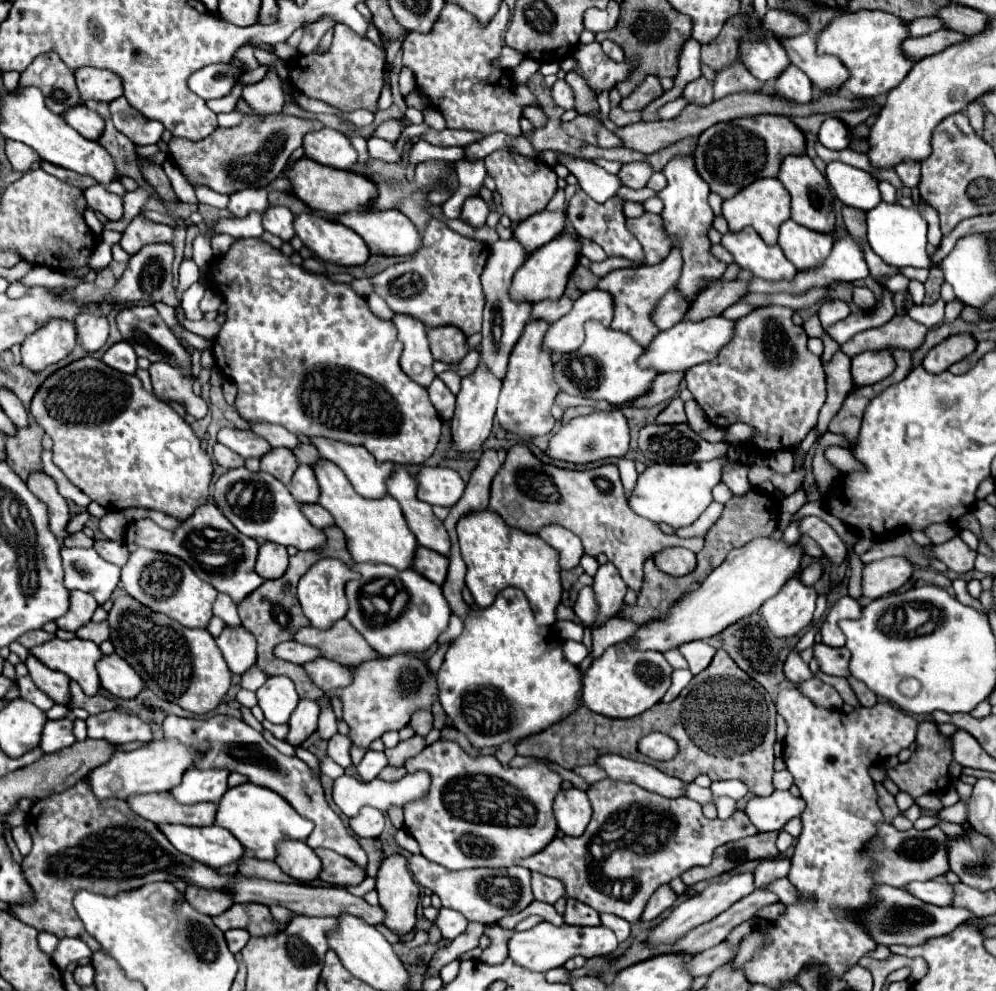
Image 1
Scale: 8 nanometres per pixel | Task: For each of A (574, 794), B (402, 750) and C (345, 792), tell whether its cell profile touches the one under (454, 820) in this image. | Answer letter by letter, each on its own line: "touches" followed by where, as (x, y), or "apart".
A: touches (553, 809)
B: touches (414, 755)
C: touches (429, 787)

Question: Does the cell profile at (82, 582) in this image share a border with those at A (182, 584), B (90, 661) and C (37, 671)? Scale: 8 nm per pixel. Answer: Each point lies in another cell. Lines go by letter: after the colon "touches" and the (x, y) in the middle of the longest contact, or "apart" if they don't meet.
A: touches (119, 575)
B: apart
C: apart

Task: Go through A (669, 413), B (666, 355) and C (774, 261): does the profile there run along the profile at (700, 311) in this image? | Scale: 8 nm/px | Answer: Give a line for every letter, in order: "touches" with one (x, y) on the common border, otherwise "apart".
A: apart
B: touches (701, 319)
C: touches (748, 271)

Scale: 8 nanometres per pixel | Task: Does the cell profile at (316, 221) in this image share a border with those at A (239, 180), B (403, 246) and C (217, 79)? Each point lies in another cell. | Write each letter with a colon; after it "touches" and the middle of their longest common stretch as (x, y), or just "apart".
A: apart
B: touches (356, 233)
C: apart

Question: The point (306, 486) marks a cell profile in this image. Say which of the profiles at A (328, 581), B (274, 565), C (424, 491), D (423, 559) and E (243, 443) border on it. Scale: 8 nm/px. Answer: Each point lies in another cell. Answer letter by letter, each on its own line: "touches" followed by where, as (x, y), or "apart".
A: apart
B: apart
C: apart
D: apart
E: apart

